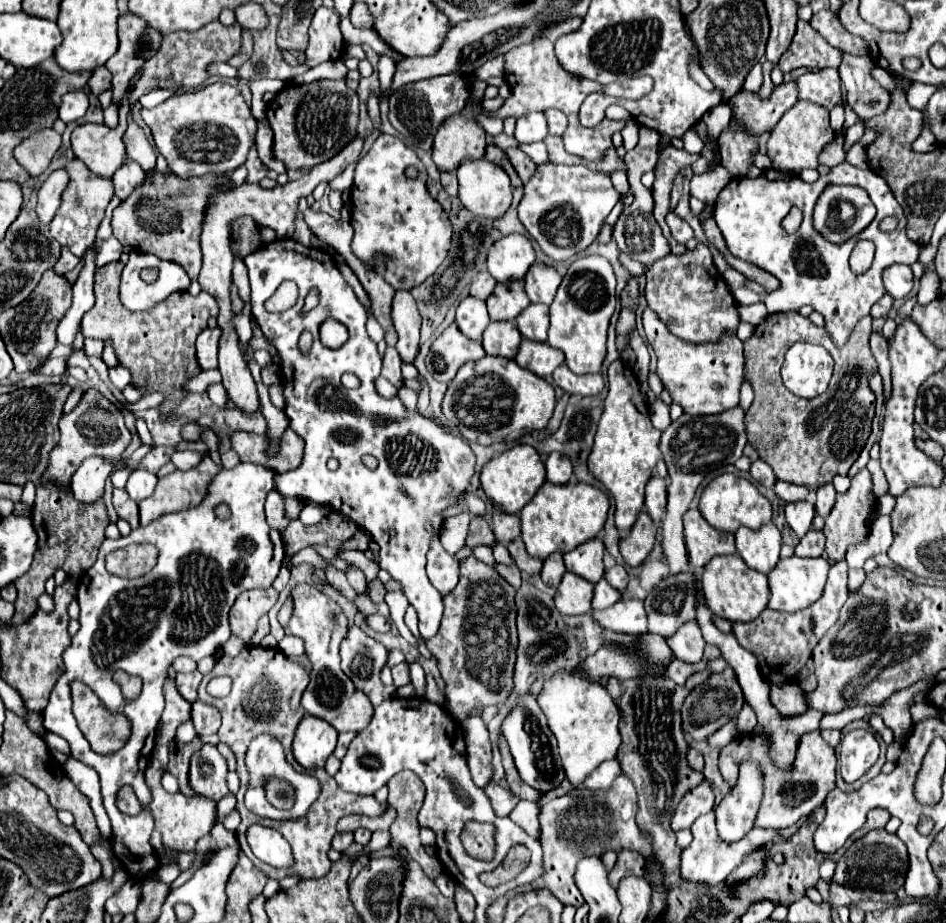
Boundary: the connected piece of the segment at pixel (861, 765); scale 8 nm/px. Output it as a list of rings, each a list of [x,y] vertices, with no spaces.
[[[854,729],[842,737],[840,773],[850,783],[862,777],[878,759],[878,741],[870,731]]]

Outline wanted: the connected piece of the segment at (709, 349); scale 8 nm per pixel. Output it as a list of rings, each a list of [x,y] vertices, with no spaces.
[[[646,307],[642,313],[642,319],[644,319],[646,339],[658,357],[656,373],[660,381],[664,383],[664,389],[670,393],[672,401],[678,403],[684,409],[684,413],[716,415],[738,405],[738,393],[744,381],[744,375],[742,375],[744,355],[742,355],[742,343],[736,335],[734,337],[724,335],[720,343],[694,345],[674,337],[666,329],[666,325],[658,319],[658,315],[652,313],[652,309]]]

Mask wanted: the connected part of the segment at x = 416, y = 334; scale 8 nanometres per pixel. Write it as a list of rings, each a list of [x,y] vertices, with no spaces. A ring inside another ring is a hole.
[[[396,291],[392,301],[392,321],[398,331],[396,349],[404,363],[414,363],[418,357],[418,341],[420,341],[420,315],[416,309],[416,301],[408,291]]]

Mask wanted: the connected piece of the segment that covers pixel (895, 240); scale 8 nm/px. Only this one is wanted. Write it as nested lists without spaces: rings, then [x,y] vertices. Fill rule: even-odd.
[[[840,163],[832,167],[830,175],[820,177],[816,183],[806,183],[798,175],[784,175],[776,169],[768,169],[756,179],[750,177],[732,177],[732,181],[720,191],[718,201],[714,205],[714,219],[718,229],[724,235],[728,251],[748,263],[762,267],[764,271],[772,273],[780,281],[780,289],[764,297],[764,303],[770,313],[786,313],[798,311],[802,305],[814,307],[818,313],[826,317],[826,329],[832,333],[832,341],[842,347],[854,329],[856,321],[870,313],[870,307],[886,293],[882,285],[882,271],[892,263],[906,263],[912,265],[918,261],[918,245],[906,237],[906,217],[902,207],[894,199],[888,183],[876,175],[874,171],[862,171],[848,163]],[[828,183],[840,185],[858,185],[868,191],[872,203],[876,205],[878,213],[876,219],[858,235],[842,245],[832,245],[822,239],[812,227],[812,209]],[[798,207],[804,213],[802,225],[794,235],[788,235],[782,229],[782,219],[786,213]],[[886,215],[894,215],[898,219],[898,227],[894,231],[882,231],[880,221]],[[858,239],[872,241],[876,245],[876,255],[872,267],[856,275],[848,267],[848,257]]]

